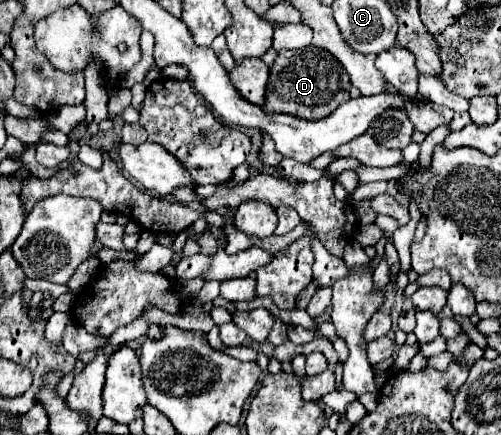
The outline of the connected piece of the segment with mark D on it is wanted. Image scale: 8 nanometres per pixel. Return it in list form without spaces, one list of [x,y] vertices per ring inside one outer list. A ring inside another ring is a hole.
[[[306,46],[298,50],[280,50],[270,68],[266,90],[266,110],[292,114],[306,120],[320,120],[336,110],[338,104],[350,100],[350,80],[342,64],[322,48]]]

